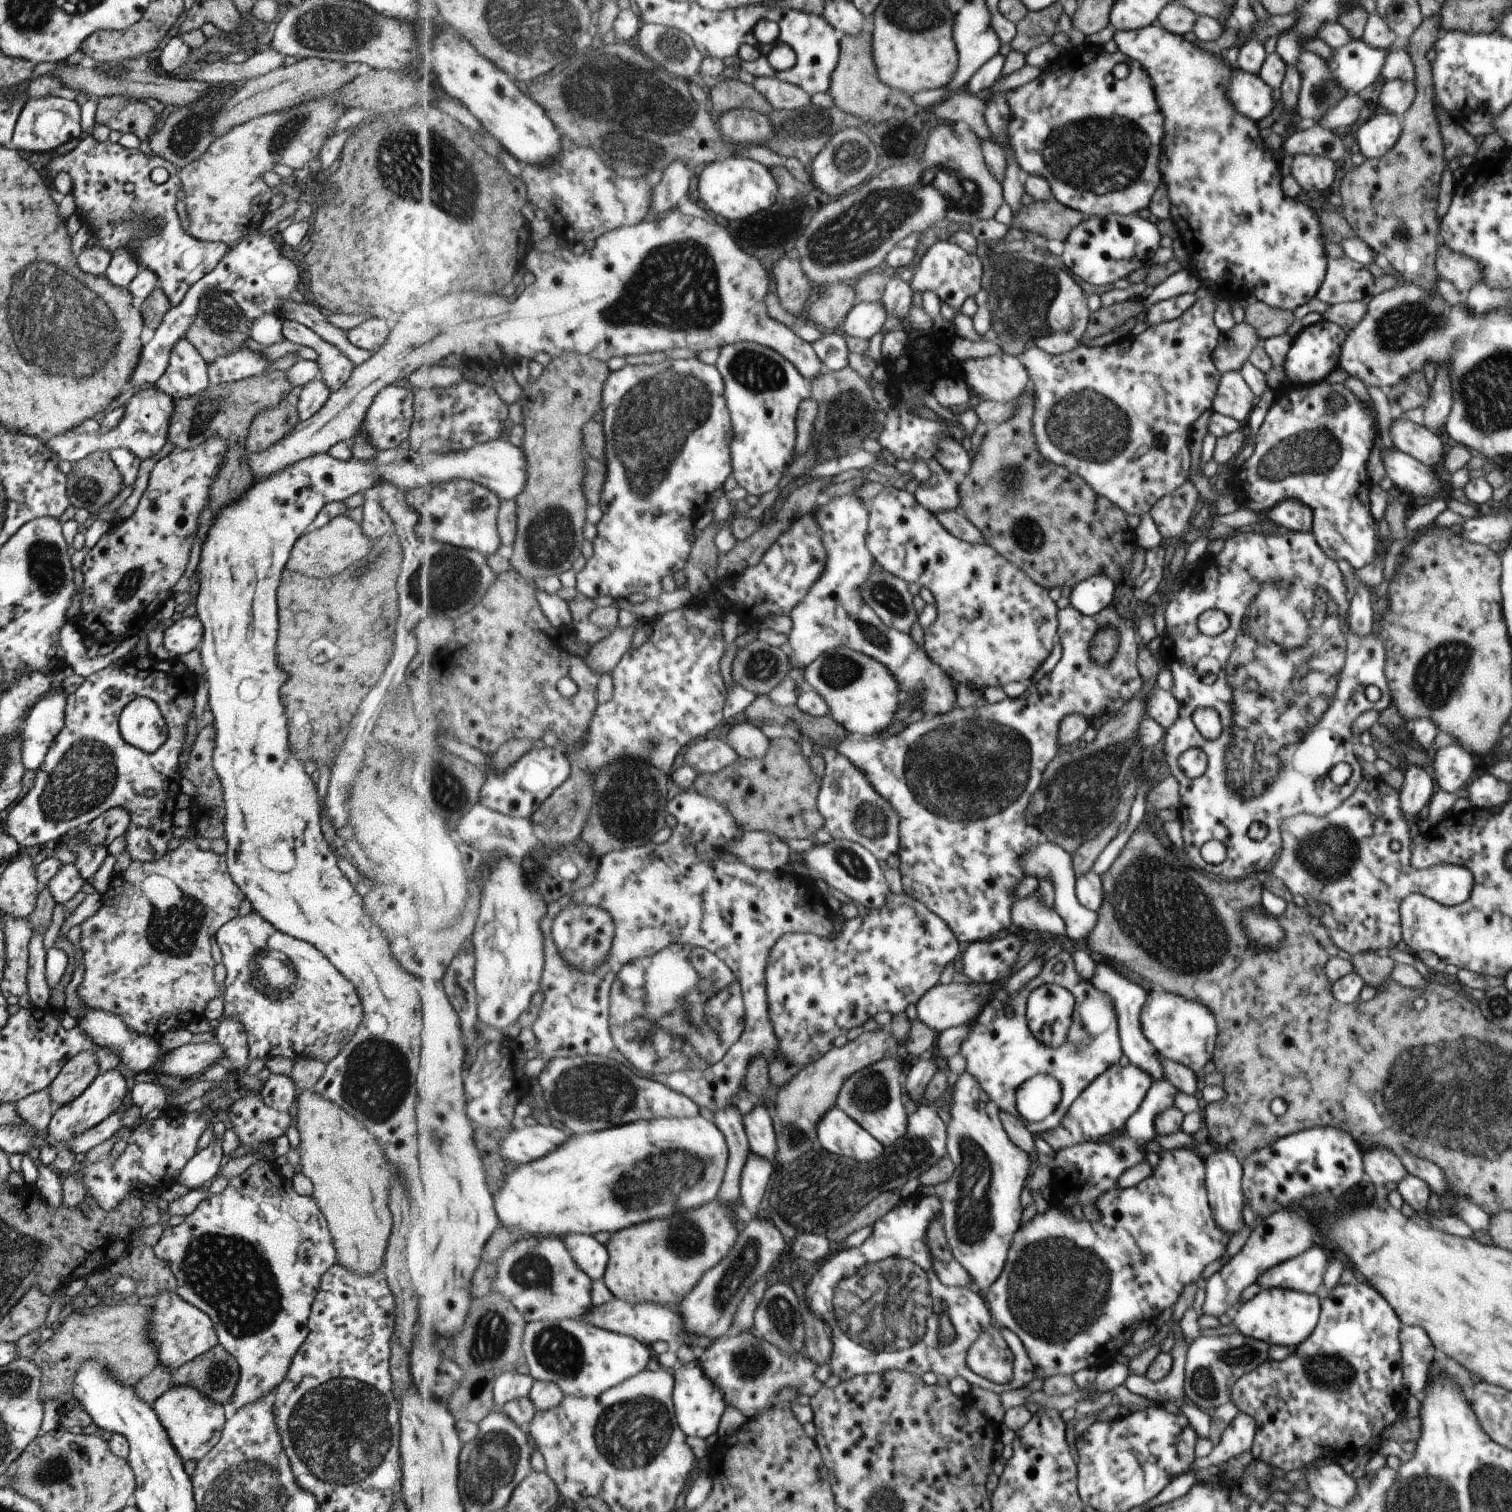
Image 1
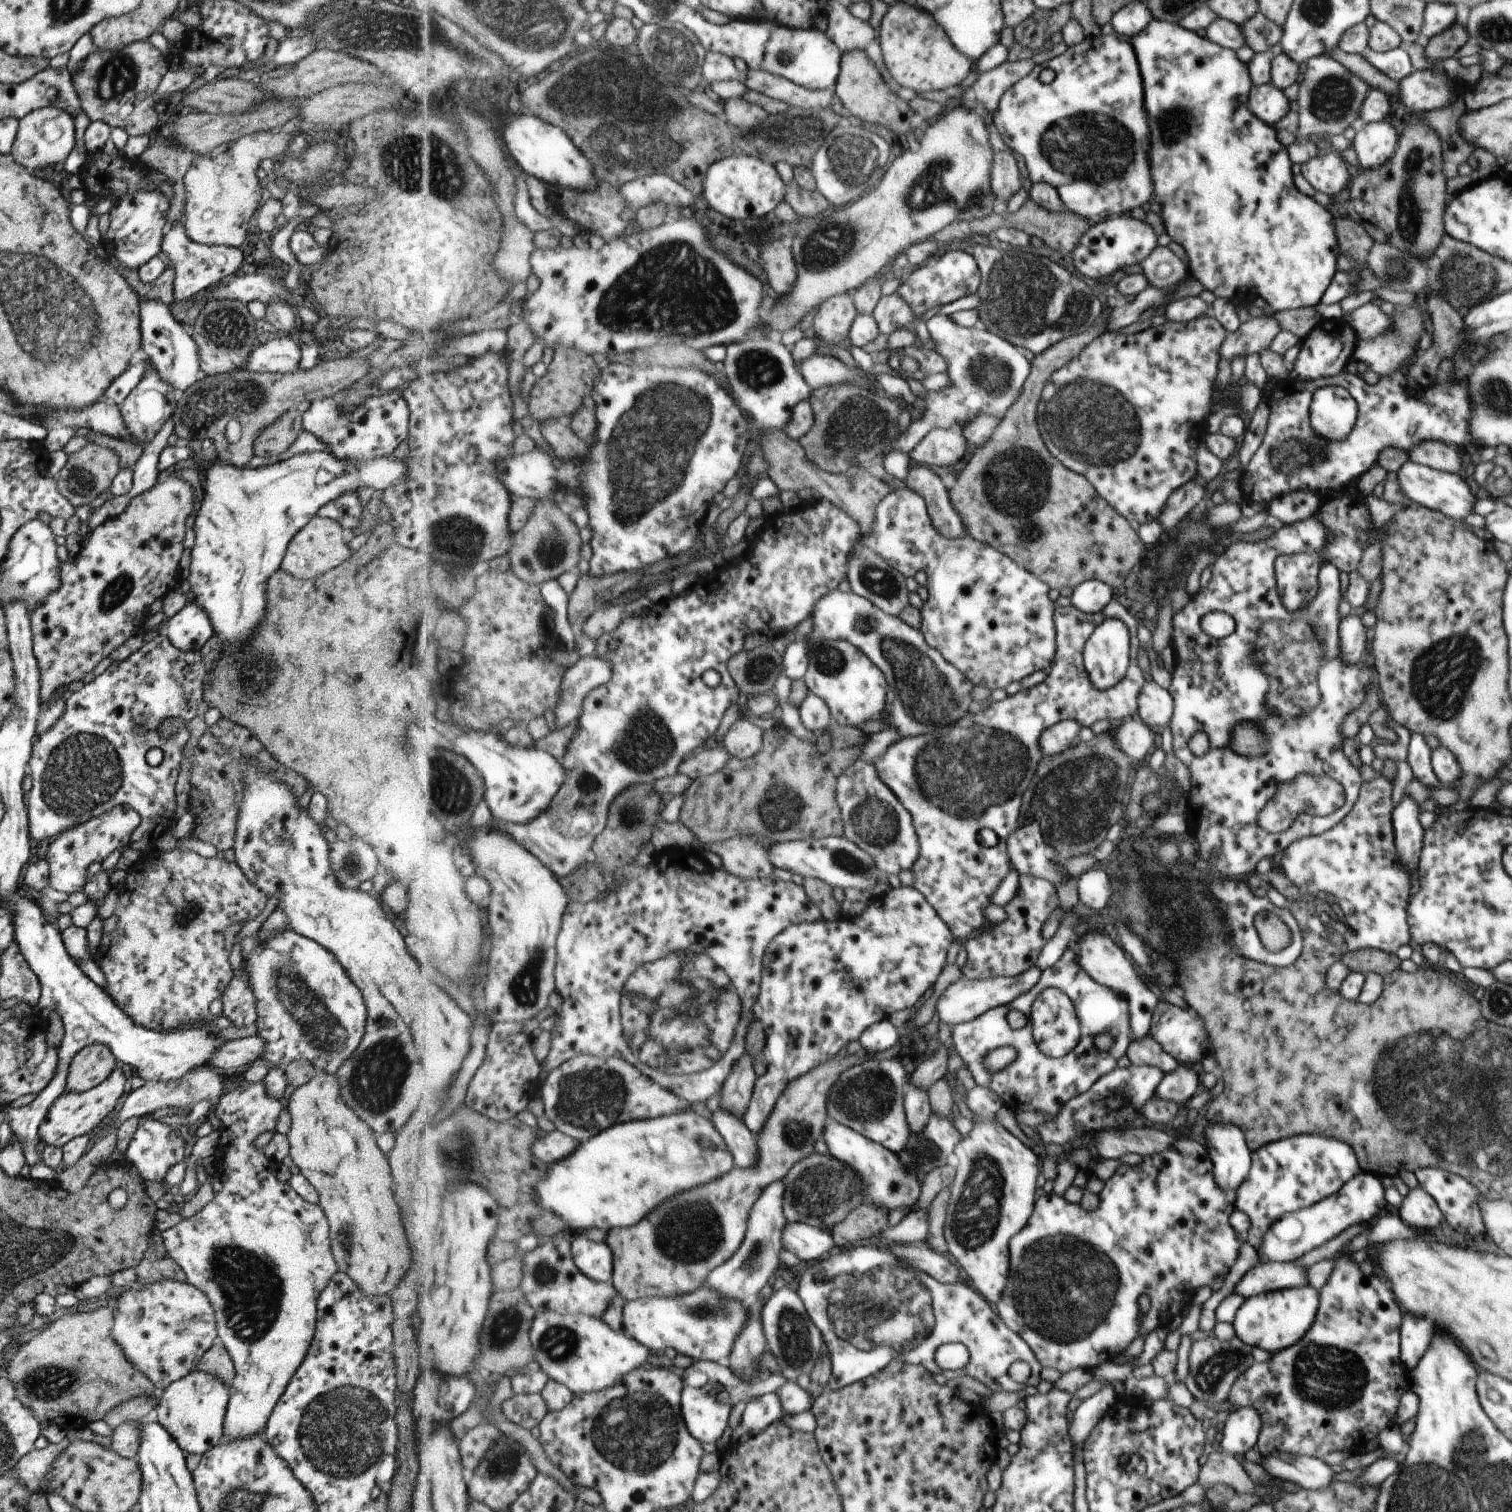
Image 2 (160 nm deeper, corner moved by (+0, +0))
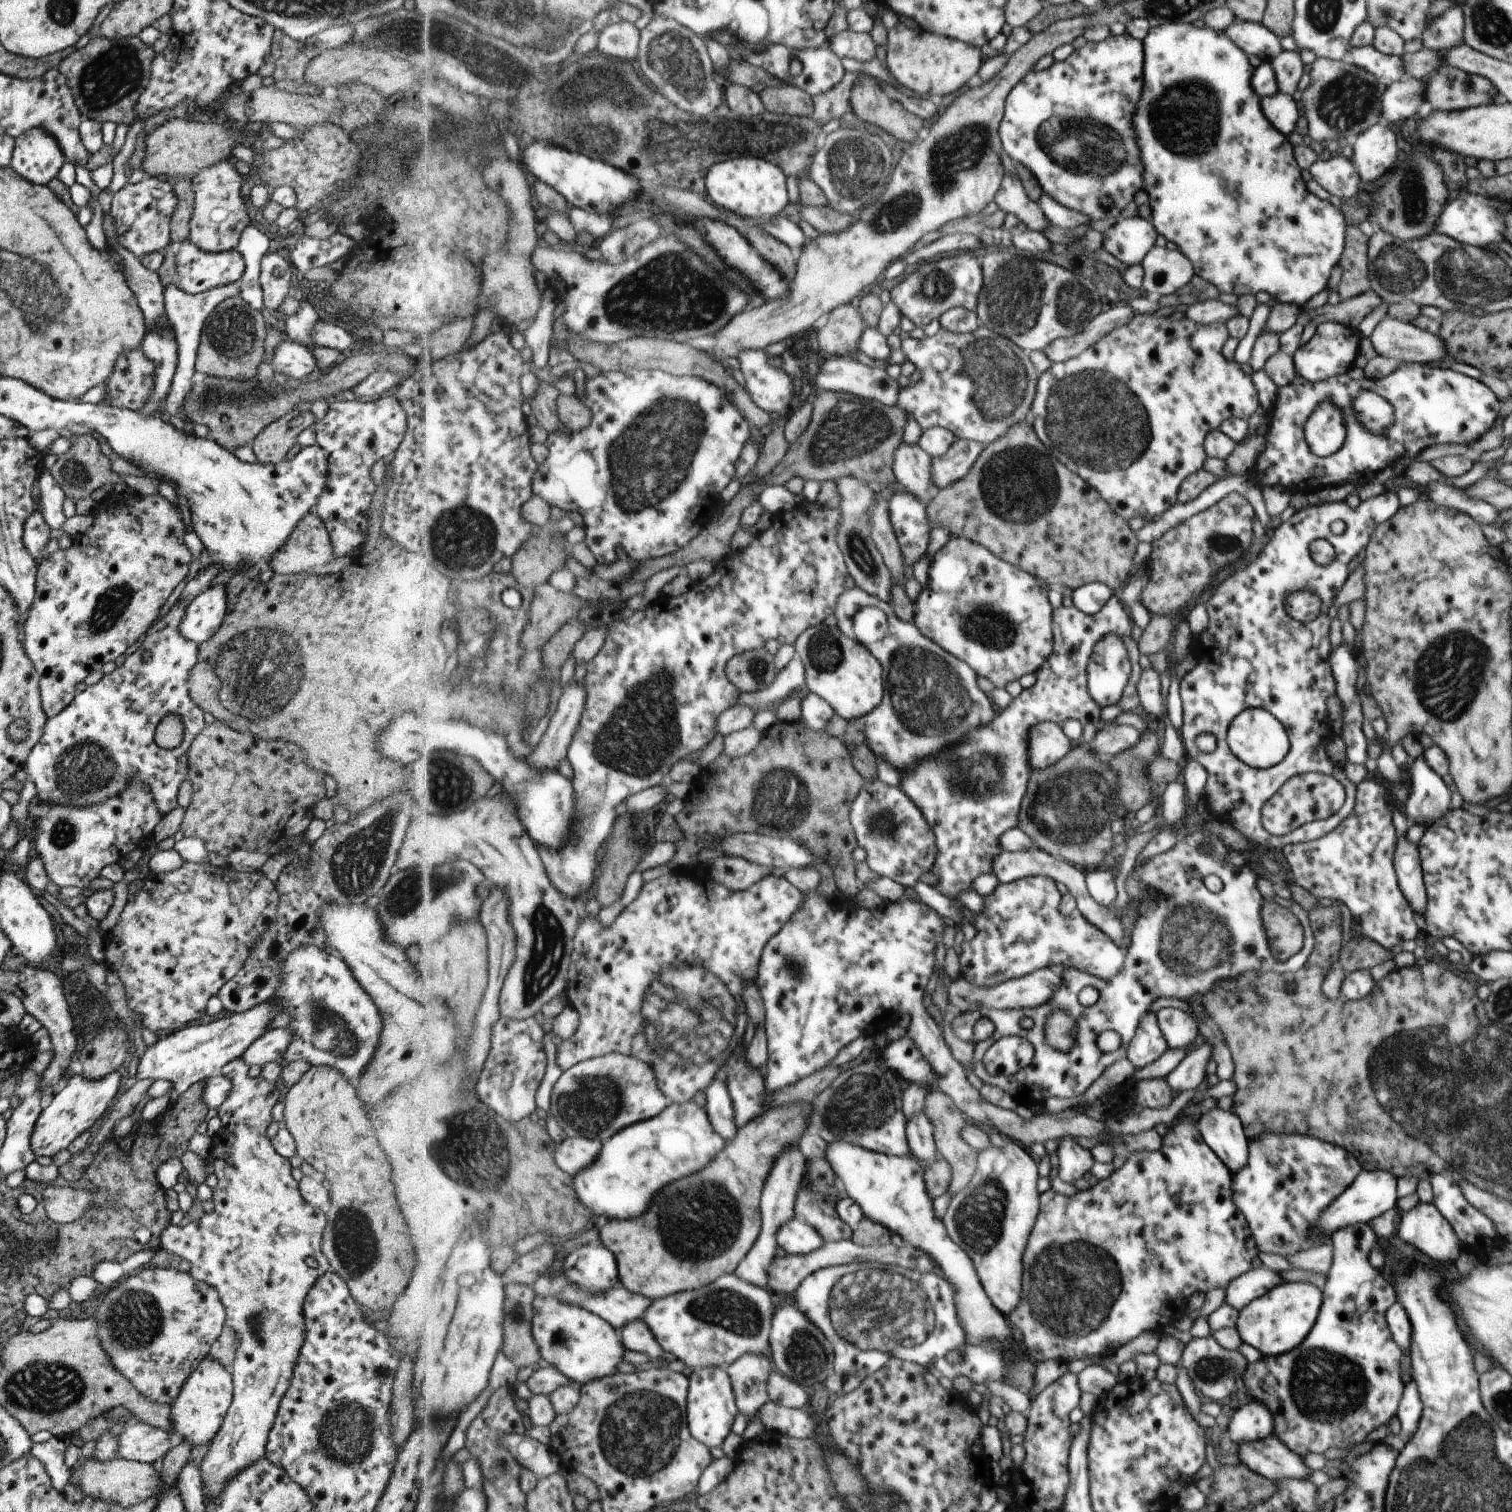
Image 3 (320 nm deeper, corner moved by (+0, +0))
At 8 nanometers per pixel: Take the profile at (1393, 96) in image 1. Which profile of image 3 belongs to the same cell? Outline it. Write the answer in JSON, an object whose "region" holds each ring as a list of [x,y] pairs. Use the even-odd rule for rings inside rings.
{"region":[[[1442,64],[1436,72],[1426,78],[1427,89],[1425,92],[1425,100],[1430,102],[1434,111],[1457,111],[1489,105],[1494,103],[1494,98],[1498,96],[1499,90],[1496,84],[1482,75],[1473,75],[1448,64]]]}

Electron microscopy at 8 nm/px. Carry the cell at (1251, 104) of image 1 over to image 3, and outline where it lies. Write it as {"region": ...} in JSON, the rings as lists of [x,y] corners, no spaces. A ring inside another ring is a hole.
{"region":[[[1278,91],[1271,97],[1262,97],[1262,106],[1267,118],[1282,134],[1290,134],[1298,120],[1298,106],[1292,96]]]}

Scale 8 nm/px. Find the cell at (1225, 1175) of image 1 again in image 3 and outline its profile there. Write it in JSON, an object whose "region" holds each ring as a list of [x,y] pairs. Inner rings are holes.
{"region":[[[1212,1105],[1199,1118],[1201,1134],[1208,1146],[1230,1170],[1238,1172],[1248,1164],[1248,1138],[1244,1136],[1241,1118],[1234,1111]]]}

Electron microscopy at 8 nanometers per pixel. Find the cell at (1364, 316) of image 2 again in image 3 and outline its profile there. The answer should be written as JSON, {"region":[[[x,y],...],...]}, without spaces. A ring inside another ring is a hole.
{"region":[[[1388,315],[1378,323],[1370,338],[1378,355],[1402,363],[1431,363],[1449,356],[1440,335]]]}

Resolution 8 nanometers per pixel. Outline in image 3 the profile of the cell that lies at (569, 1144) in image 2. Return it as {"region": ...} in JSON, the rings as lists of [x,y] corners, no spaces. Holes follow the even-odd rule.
{"region":[[[568,1137],[559,1144],[556,1154],[558,1166],[570,1170],[570,1174],[578,1175],[588,1167],[592,1167],[603,1151],[605,1142],[588,1137]]]}

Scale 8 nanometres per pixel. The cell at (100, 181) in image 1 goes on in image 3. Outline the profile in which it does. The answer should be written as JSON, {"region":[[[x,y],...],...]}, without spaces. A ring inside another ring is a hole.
{"region":[[[189,240],[176,246],[177,280],[176,284],[190,295],[205,293],[207,290],[236,283],[245,271],[245,258],[240,252],[224,251],[207,253],[194,246]]]}

